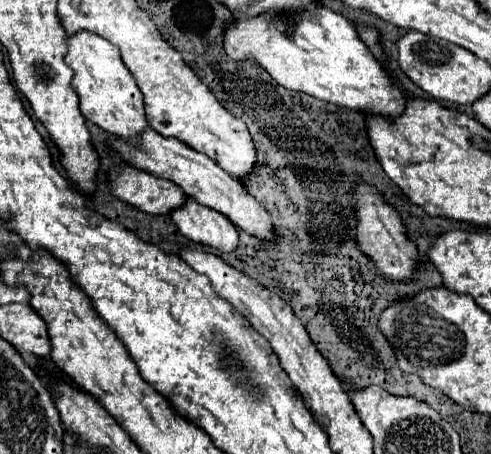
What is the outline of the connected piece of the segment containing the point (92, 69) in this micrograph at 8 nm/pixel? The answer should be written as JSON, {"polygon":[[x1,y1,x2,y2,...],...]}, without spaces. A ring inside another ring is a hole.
{"polygon":[[80,31,74,37,68,37,68,55,66,63,74,71,72,85,80,97,80,111,82,115,104,129,106,133,112,133,130,145,138,145,138,137,144,129,148,129,146,111,144,111,144,97,140,89,136,87,132,73,126,69,126,65,120,59,120,51,116,45,108,43,106,39,92,35,88,31]]}

